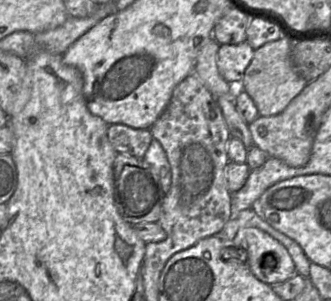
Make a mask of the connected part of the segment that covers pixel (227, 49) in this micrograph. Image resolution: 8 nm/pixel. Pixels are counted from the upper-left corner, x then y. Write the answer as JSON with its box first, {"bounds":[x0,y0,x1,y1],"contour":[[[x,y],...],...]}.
{"bounds":[217,42,255,83],"contour":[[[246,42],[221,45],[217,53],[220,75],[229,83],[241,81],[245,70],[253,59],[255,50]]]}

